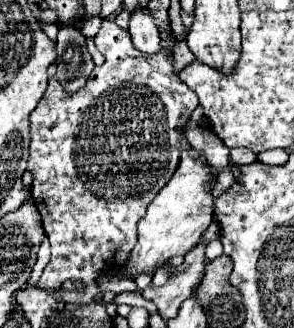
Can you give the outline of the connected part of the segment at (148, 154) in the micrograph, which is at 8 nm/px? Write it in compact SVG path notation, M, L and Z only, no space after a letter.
M103 20L97 36L95 36L95 46L99 48L101 54L105 54L105 64L103 66L97 66L93 68L87 84L75 92L75 94L67 94L63 90L63 86L57 82L57 78L51 78L49 80L49 88L45 92L45 96L41 98L41 102L37 104L37 108L31 112L31 148L29 148L29 164L27 164L27 172L33 174L33 182L31 182L31 194L37 202L37 208L41 212L41 218L43 218L43 228L45 228L45 234L49 238L49 244L51 244L51 262L45 266L37 286L45 292L57 292L61 288L63 282L71 280L71 278L79 278L85 282L85 290L83 292L63 292L63 300L65 302L71 302L71 304L91 304L95 300L95 294L97 294L97 280L99 280L99 274L105 274L107 270L115 268L115 266L123 266L137 242L137 222L141 216L145 216L145 210L149 206L149 202L155 198L155 194L167 184L167 180L173 176L177 164L179 164L179 156L183 150L191 148L185 134L183 134L183 124L187 124L191 112L197 108L199 100L195 98L195 94L191 92L191 88L187 88L179 76L173 72L173 56L167 54L165 50L161 50L159 54L155 56L147 56L139 50L133 48L133 42L131 42L131 36L127 30L119 28L113 20Z

